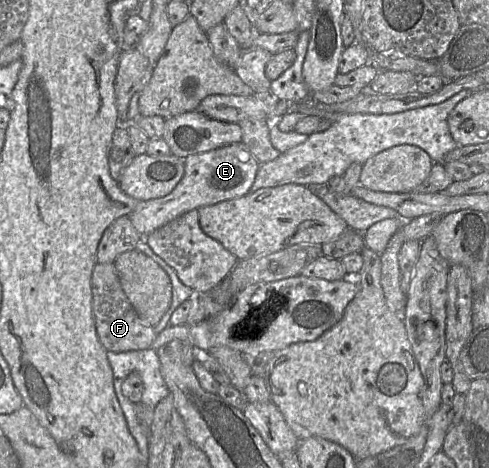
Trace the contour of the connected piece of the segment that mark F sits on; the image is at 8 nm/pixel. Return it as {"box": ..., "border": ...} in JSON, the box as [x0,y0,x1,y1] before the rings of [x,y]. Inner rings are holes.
{"box":[92,263,157,352],"border":[[[97,263],[92,272],[92,310],[99,341],[107,351],[124,352],[151,347],[157,333],[137,315],[124,293],[113,263]]]}

